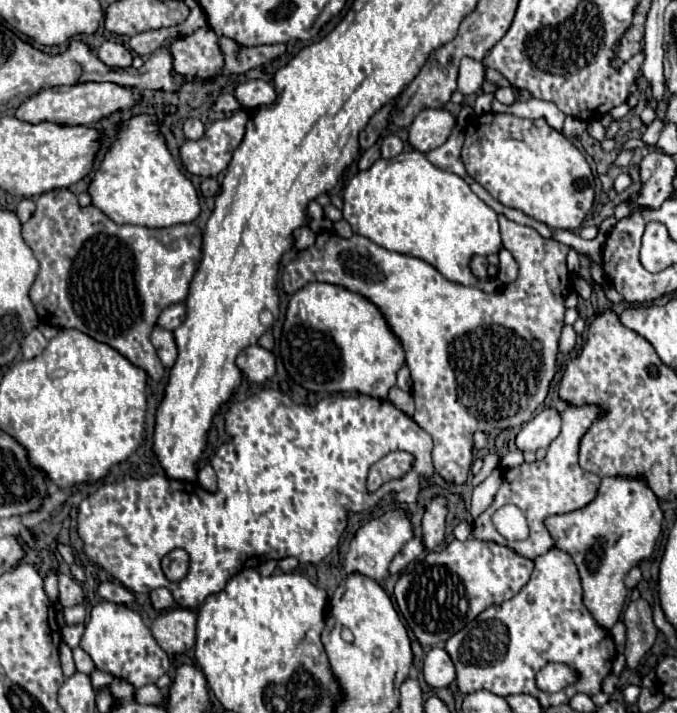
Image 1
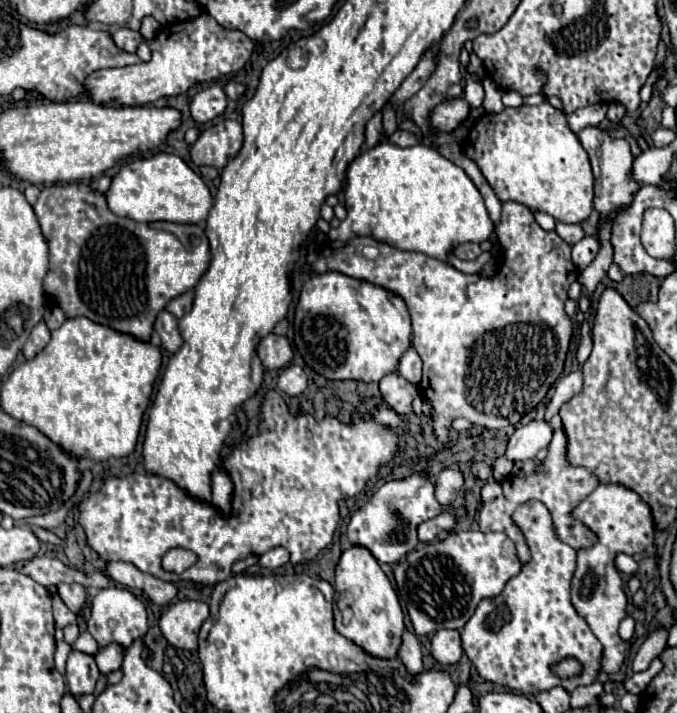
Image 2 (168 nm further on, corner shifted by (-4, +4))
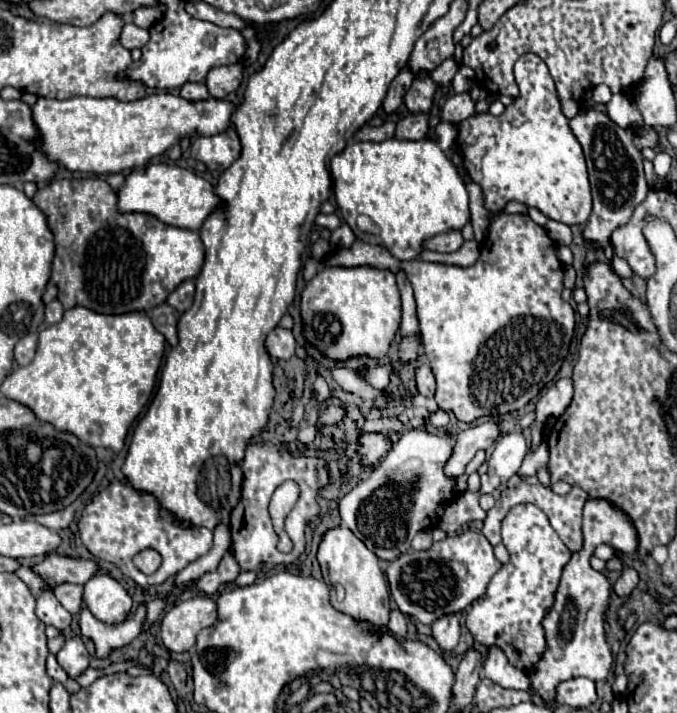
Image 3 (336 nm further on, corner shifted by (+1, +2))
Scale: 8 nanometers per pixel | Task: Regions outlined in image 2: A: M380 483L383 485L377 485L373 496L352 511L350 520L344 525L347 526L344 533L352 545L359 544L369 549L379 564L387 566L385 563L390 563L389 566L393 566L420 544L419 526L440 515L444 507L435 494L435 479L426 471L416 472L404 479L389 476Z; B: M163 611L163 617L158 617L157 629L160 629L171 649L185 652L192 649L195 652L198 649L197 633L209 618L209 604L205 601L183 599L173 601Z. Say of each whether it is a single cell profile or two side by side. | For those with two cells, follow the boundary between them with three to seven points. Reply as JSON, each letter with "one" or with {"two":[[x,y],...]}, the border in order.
{"A":"one","B":"one"}

